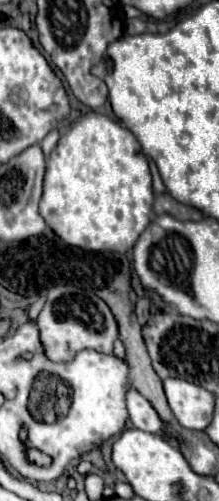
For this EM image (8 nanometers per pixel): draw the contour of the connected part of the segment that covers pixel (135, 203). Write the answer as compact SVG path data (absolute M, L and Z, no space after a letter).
M103 114L81 116L47 160L39 212L69 246L89 252L131 250L153 214L151 172L137 138Z

